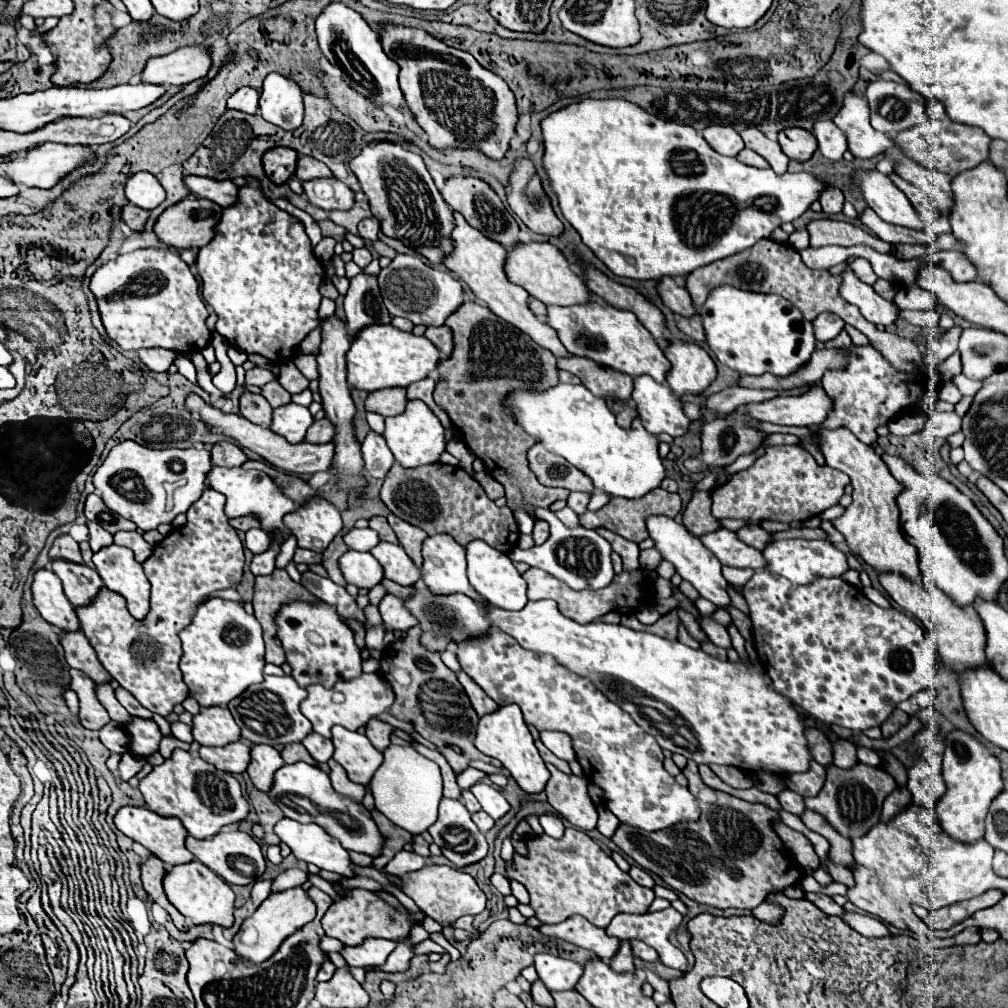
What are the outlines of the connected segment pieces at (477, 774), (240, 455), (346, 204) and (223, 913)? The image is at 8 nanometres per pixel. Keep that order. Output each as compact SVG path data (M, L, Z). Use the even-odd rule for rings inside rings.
M466 767L464 771L460 771L460 773L456 775L460 789L470 789L476 781L480 781L480 779L484 779L484 777L486 777L486 773L482 773L482 771L478 771L478 769L472 769L472 767Z
M220 441L212 447L212 463L220 465L220 467L236 467L242 465L248 457L244 455L244 451L232 443L232 441Z
M312 179L302 183L308 201L324 211L332 209L352 209L354 207L354 193L348 185L338 179Z
M192 861L186 865L172 867L170 873L164 877L164 893L168 901L192 923L192 925L220 925L220 927L232 927L234 923L234 891L230 885L214 875L206 865L200 861Z

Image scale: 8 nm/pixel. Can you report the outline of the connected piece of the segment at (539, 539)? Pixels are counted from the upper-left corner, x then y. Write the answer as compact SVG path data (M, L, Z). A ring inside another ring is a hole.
M536 521L534 523L534 533L532 533L532 537L534 537L534 543L536 545L542 545L548 537L550 537L550 531L548 531L548 525L546 525L546 521Z

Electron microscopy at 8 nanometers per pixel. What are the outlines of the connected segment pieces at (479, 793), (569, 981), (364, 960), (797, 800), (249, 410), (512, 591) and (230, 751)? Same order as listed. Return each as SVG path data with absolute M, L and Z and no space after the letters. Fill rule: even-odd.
M476 783L470 791L480 801L482 811L486 811L494 821L498 821L500 817L504 817L510 811L510 803L504 799L504 795L496 787L484 785L484 783Z
M538 953L536 955L536 969L540 979L546 983L550 991L568 991L574 989L578 979L582 977L584 969L580 963L562 959L550 953Z
M405 937L400 941L374 939L374 941L366 941L368 943L366 947L358 945L358 947L350 947L350 949L342 949L340 955L346 959L346 963L350 967L381 966L396 946L406 942L409 938Z
M782 791L782 793L778 795L778 801L780 801L782 809L788 811L788 813L792 813L792 815L798 815L798 817L800 817L800 815L806 811L804 799L802 799L798 793L794 793L794 791Z
M246 391L240 397L240 413L242 413L242 417L246 417L248 421L252 421L256 425L270 427L270 423L272 423L272 407L260 393Z
M472 541L466 545L466 561L468 561L468 579L470 579L472 587L490 605L500 607L500 609L508 609L508 611L518 611L528 603L528 597L526 597L528 585L522 579L522 575L516 571L514 563L508 559L506 553L492 549L484 541Z
M242 741L224 747L200 747L200 757L226 773L244 773L250 765L250 747Z

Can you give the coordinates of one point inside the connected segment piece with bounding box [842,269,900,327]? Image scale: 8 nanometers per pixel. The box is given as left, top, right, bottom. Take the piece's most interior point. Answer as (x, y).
(875, 308)

